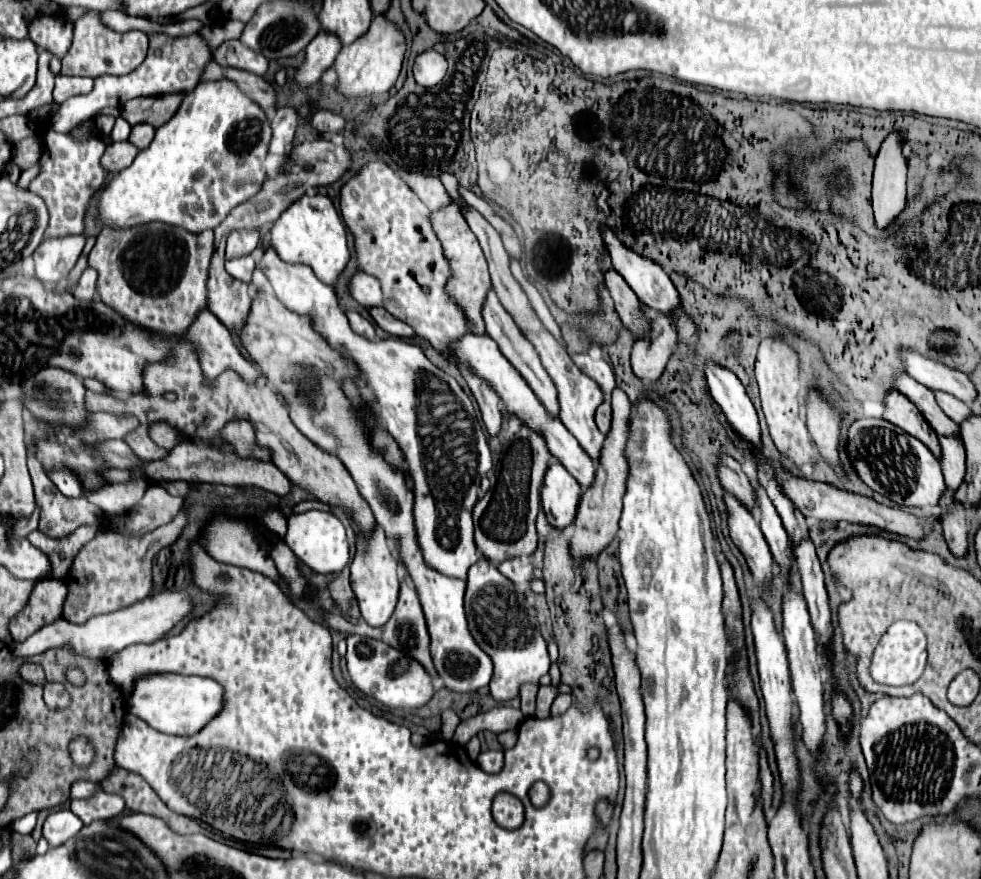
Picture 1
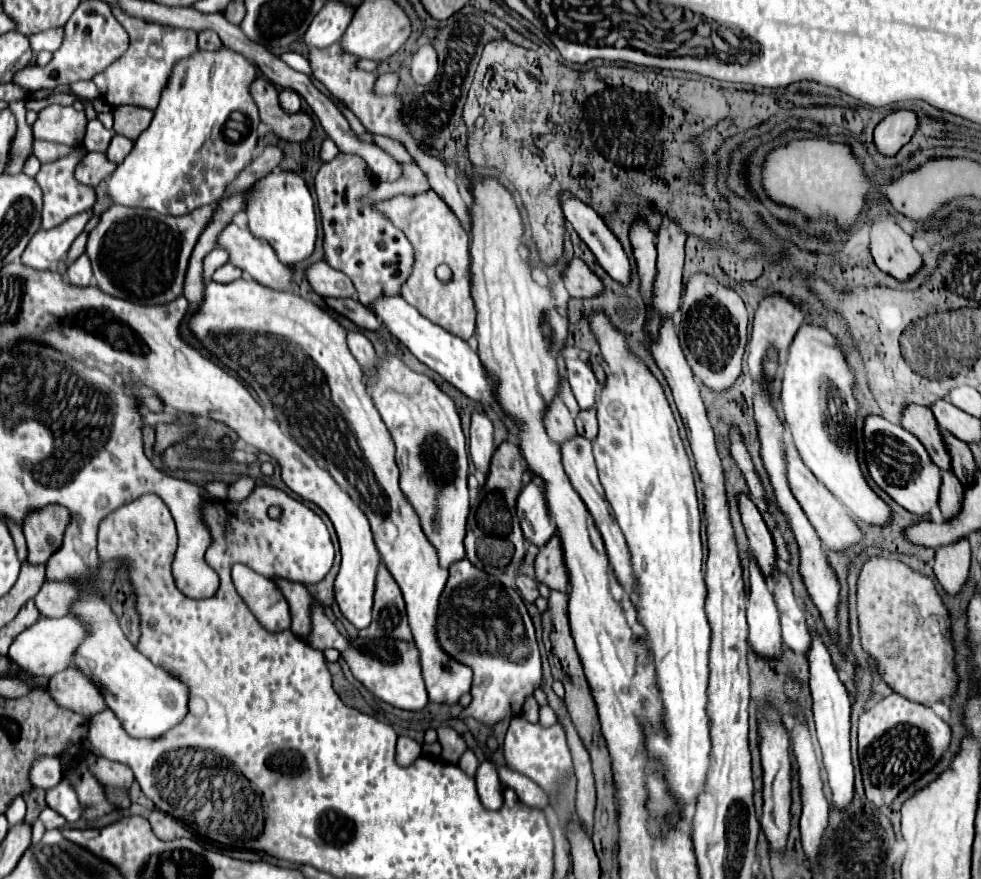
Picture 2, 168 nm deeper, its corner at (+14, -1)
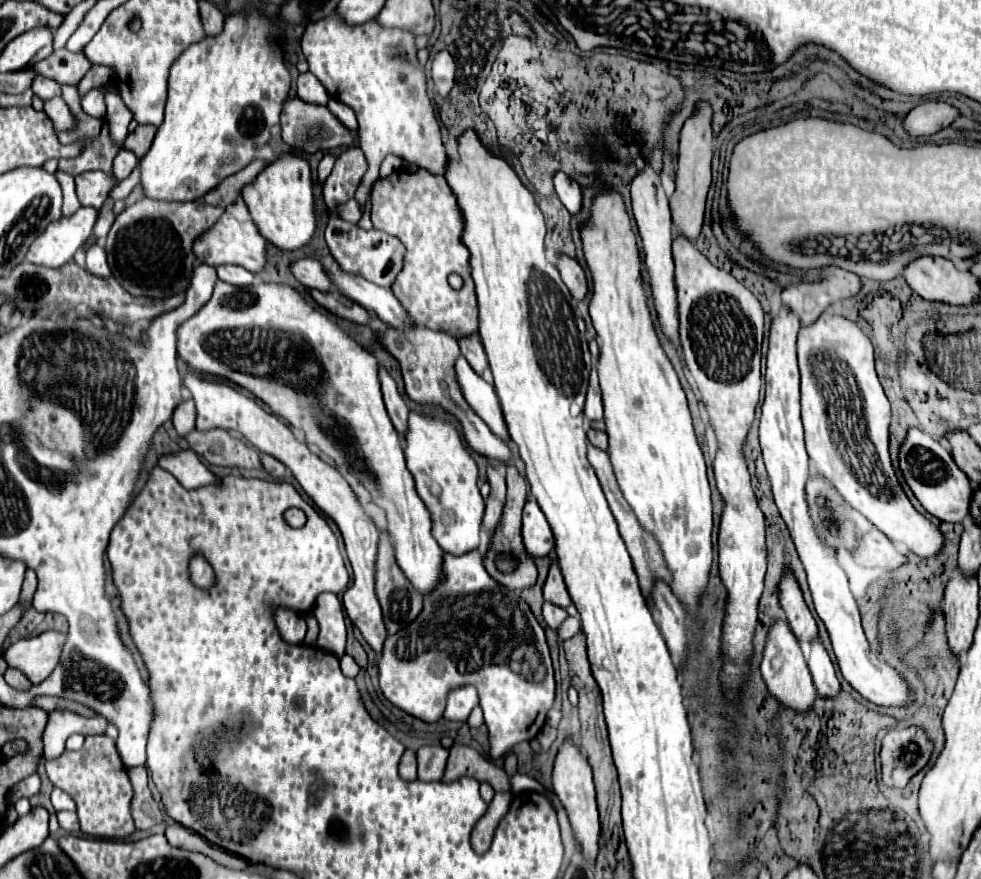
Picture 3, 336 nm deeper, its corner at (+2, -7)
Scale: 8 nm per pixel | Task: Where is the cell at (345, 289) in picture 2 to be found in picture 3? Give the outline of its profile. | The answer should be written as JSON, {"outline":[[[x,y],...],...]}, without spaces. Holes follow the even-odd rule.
{"outline":[[[310,257],[296,259],[290,263],[292,275],[308,289],[318,289],[318,291],[334,291],[334,285],[328,281],[322,263]]]}

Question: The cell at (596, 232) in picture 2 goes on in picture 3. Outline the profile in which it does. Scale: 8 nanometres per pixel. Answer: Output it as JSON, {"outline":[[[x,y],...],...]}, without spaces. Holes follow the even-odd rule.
{"outline":[[[556,171],[554,173],[554,191],[558,195],[558,199],[562,201],[562,205],[570,211],[570,213],[578,213],[580,211],[580,203],[582,203],[582,191],[580,185],[570,179],[566,173]]]}

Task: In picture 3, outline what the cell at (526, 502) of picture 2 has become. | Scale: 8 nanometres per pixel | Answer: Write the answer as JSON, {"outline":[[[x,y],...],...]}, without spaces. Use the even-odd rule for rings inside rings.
{"outline":[[[528,501],[522,515],[522,539],[528,555],[546,557],[554,549],[554,535],[536,501]]]}

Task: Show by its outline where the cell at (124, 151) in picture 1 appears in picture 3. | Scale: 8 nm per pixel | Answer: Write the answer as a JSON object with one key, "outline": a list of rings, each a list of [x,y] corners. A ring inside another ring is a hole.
{"outline":[[[86,171],[76,177],[76,195],[84,207],[100,209],[112,187],[114,179],[102,171]]]}

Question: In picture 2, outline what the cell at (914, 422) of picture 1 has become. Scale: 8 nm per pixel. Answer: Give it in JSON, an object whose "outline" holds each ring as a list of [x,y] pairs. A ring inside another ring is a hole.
{"outline":[[[906,405],[900,415],[900,425],[910,431],[914,437],[920,439],[920,443],[926,447],[930,459],[940,467],[950,469],[948,451],[944,451],[944,443],[940,441],[940,427],[928,407],[920,405]]]}

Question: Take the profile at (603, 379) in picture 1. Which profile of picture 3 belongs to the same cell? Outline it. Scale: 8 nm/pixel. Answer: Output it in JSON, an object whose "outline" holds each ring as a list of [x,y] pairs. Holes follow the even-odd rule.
{"outline":[[[592,369],[592,373],[590,373],[590,387],[588,387],[588,395],[586,395],[584,415],[588,421],[602,421],[602,397],[600,397],[596,369]]]}

